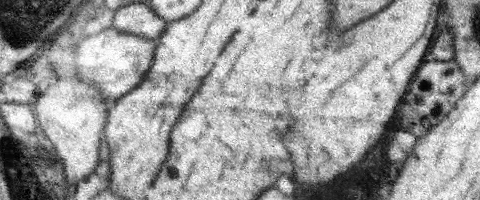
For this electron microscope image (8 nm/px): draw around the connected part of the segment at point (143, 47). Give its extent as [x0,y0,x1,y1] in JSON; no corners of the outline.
[78,25,158,99]

